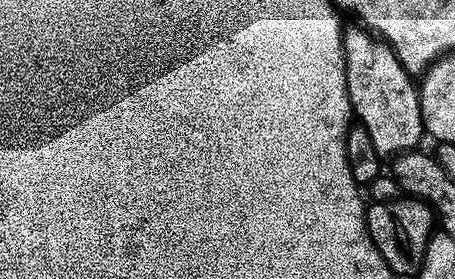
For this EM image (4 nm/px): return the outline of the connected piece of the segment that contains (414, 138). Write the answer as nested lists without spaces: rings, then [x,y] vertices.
[[[362,26],[354,27],[348,27],[343,33],[347,85],[354,119],[369,130],[380,156],[394,158],[405,152],[414,152],[425,140],[420,89],[384,40],[376,38]]]

